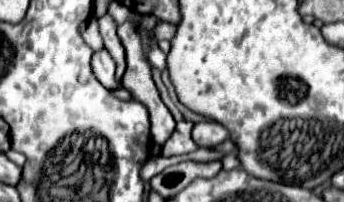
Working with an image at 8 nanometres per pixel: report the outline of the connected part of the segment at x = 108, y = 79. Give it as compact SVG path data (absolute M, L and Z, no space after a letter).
M106 49L94 53L94 57L92 57L92 69L94 69L94 75L98 77L98 81L104 87L108 87L110 91L114 91L114 89L120 87L120 81L114 75L114 69L116 69L114 59L108 55Z

